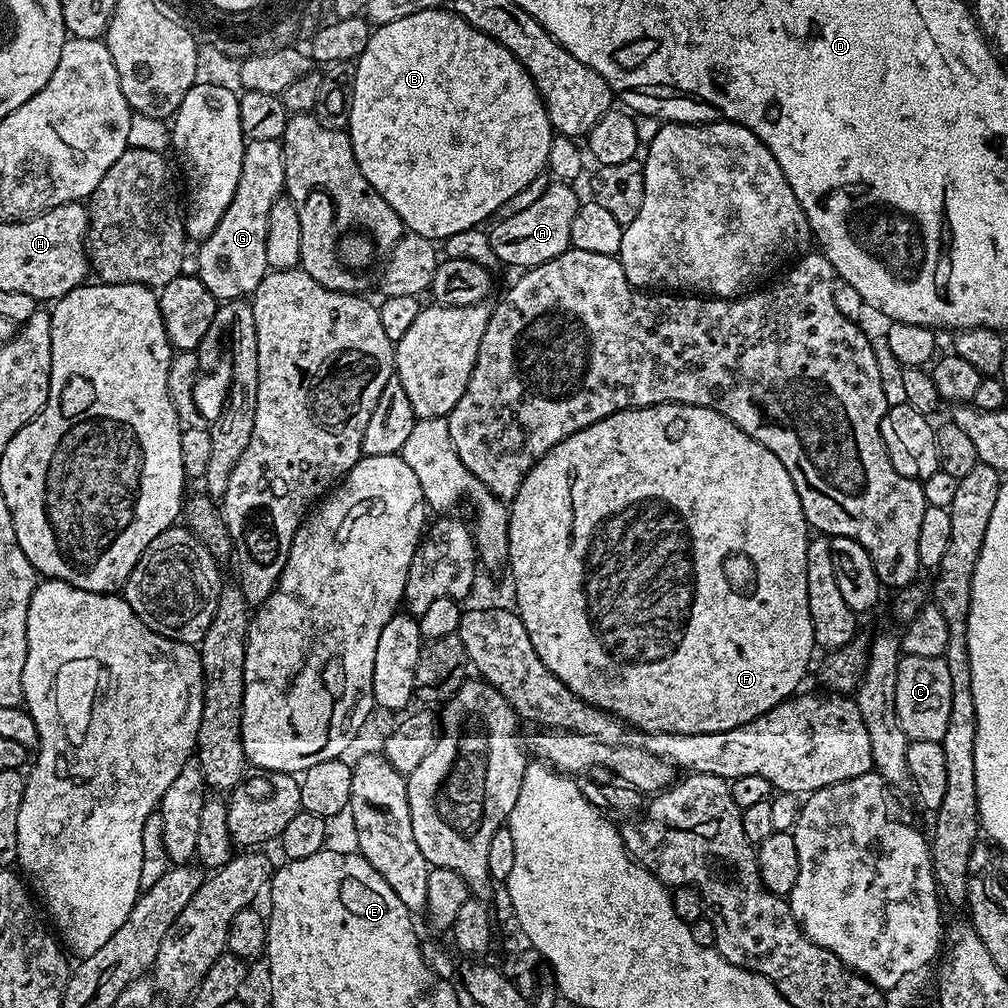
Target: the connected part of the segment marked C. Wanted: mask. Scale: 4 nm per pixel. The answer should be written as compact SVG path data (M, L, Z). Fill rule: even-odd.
M904 656L898 666L896 705L898 706L898 722L902 722L902 730L908 735L909 741L943 741L946 734L946 722L950 722L950 670L948 669L947 660L943 658Z

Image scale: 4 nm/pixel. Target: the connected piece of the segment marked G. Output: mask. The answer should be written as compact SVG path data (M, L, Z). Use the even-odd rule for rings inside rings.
M247 141L238 190L234 190L234 198L230 198L230 206L226 206L226 214L222 214L218 226L198 244L200 253L196 256L195 271L217 301L251 297L270 270L266 262L266 218L270 218L270 206L281 199L284 191L283 143Z

